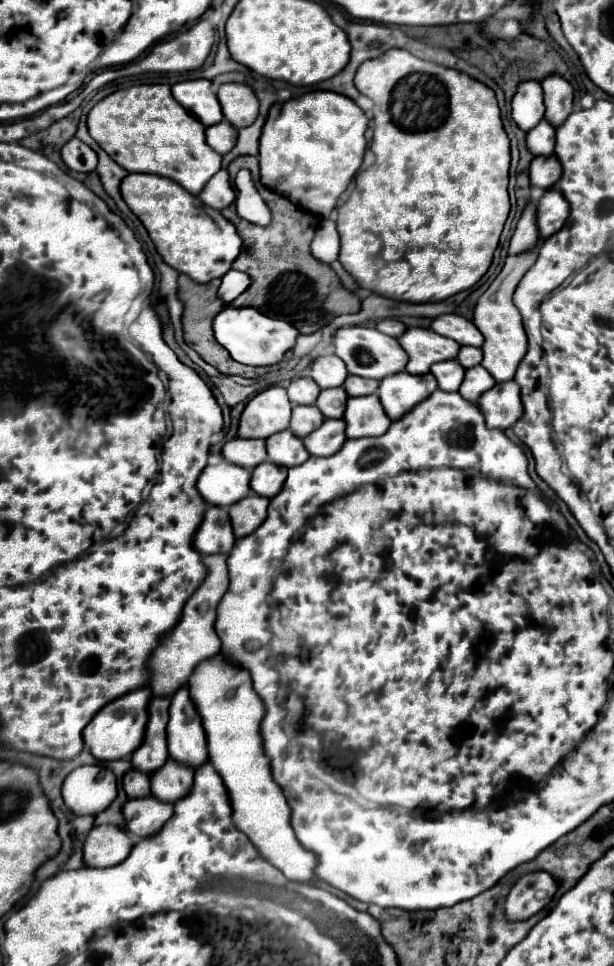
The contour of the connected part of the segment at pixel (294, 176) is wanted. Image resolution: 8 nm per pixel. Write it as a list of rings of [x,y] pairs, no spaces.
[[[315,90],[275,104],[259,140],[261,184],[287,196],[293,204],[327,218],[363,162],[365,130],[365,112],[351,98],[337,92]]]

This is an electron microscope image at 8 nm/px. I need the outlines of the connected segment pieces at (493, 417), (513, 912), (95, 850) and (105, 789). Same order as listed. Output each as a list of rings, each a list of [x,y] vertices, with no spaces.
[[[509,380],[495,384],[491,390],[487,390],[479,402],[477,402],[487,428],[499,428],[507,430],[511,428],[521,416],[521,400],[519,400],[519,386]]]
[[[531,872],[517,880],[505,900],[505,916],[509,922],[529,920],[537,914],[555,894],[557,882],[549,872]]]
[[[115,824],[95,826],[83,844],[83,860],[87,866],[107,868],[123,862],[133,848],[129,832]]]
[[[81,766],[63,782],[63,800],[77,816],[103,812],[117,796],[115,774],[105,766]]]

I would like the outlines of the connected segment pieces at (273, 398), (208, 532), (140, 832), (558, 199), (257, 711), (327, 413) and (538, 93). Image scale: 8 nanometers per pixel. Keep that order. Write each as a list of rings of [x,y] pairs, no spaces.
[[[271,386],[249,400],[241,414],[241,438],[269,438],[279,430],[287,430],[291,420],[291,402],[283,386]]]
[[[209,506],[203,518],[203,524],[199,526],[195,538],[193,538],[195,550],[201,554],[229,554],[235,544],[235,534],[231,528],[229,516],[225,516],[225,508],[221,506]]]
[[[147,796],[137,800],[127,800],[123,806],[123,816],[125,816],[125,826],[131,834],[147,838],[165,826],[165,822],[173,816],[173,806],[155,800],[155,796]]]
[[[547,190],[543,198],[537,202],[537,228],[541,238],[549,238],[551,234],[563,228],[569,216],[567,202],[559,190]]]
[[[217,654],[215,658],[209,658],[209,660],[201,662],[195,668],[195,672],[189,678],[189,696],[191,696],[199,716],[203,720],[203,728],[205,728],[205,734],[207,734],[209,762],[219,772],[219,776],[223,778],[223,782],[229,790],[235,826],[253,842],[257,852],[265,860],[269,860],[275,868],[279,868],[289,880],[293,880],[293,882],[313,882],[315,880],[315,854],[305,850],[299,844],[299,840],[295,838],[291,822],[289,822],[291,820],[291,808],[285,800],[283,790],[271,778],[269,758],[265,756],[263,746],[261,746],[261,738],[259,738],[259,722],[265,714],[265,704],[255,694],[255,690],[251,688],[249,674],[245,670],[229,664],[221,654]]]
[[[329,388],[321,390],[315,404],[319,406],[325,418],[341,418],[345,412],[345,402],[347,402],[347,392],[343,388]]]
[[[535,80],[521,82],[517,88],[517,94],[513,96],[511,108],[513,108],[511,116],[523,132],[529,132],[531,128],[535,128],[535,124],[539,124],[539,120],[543,120],[545,116],[541,84]]]

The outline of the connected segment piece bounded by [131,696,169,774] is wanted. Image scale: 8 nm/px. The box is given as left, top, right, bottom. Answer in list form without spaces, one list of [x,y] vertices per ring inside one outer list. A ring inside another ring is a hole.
[[[151,698],[149,704],[149,722],[147,722],[147,732],[143,744],[135,750],[131,762],[133,768],[139,768],[141,772],[153,774],[157,772],[167,760],[167,728],[169,720],[169,698]]]

